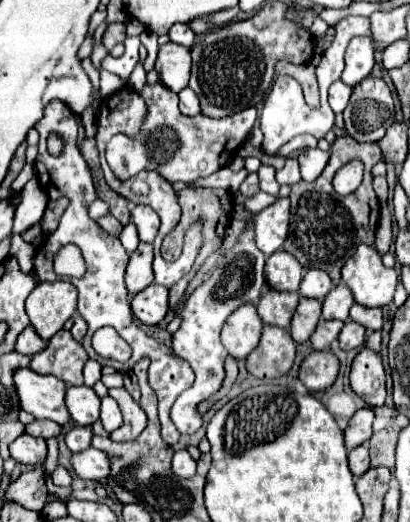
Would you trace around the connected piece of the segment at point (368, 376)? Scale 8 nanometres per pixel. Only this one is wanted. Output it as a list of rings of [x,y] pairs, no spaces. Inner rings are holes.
[[[363,348],[355,356],[349,382],[353,392],[365,400],[365,404],[373,408],[385,404],[385,370],[377,352]]]

